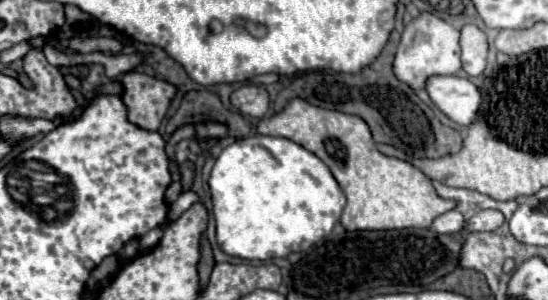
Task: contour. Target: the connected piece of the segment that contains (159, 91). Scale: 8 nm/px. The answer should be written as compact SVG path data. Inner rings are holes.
M134 71L124 75L124 103L128 107L128 119L142 129L156 131L160 127L174 93L174 85L146 73Z

